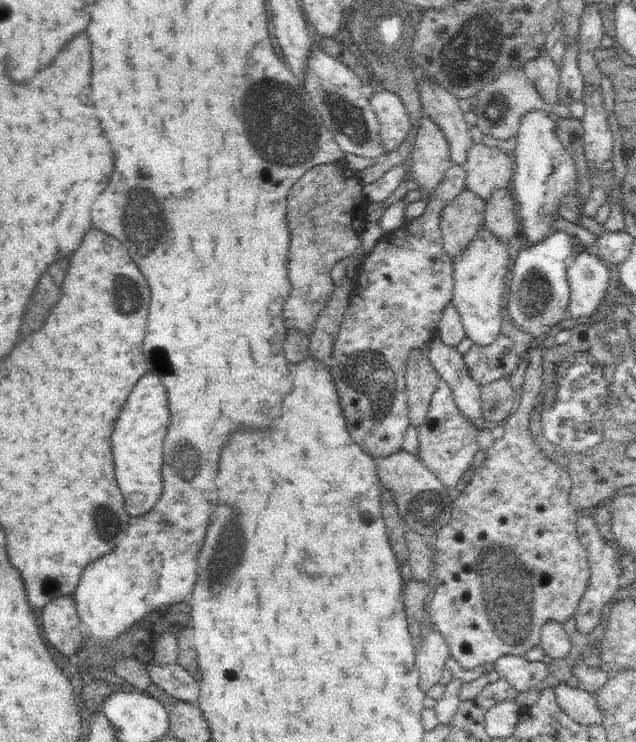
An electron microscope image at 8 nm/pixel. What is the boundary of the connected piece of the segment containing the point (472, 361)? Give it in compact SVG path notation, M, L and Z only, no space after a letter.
M499 334L489 346L471 344L471 348L463 354L463 360L473 380L479 386L485 386L499 378L511 376L511 372L517 370L521 356L509 338Z

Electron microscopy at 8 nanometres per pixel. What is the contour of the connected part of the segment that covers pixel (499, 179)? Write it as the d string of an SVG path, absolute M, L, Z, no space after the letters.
M473 144L467 150L465 160L465 184L467 190L473 192L483 202L489 202L495 188L509 190L513 182L515 162L511 160L513 154L487 148L481 144Z

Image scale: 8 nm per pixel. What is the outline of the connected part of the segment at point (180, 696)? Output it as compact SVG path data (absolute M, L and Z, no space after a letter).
M151 660L147 664L147 672L149 672L151 684L155 684L165 694L169 694L177 700L185 700L189 704L199 702L199 682L195 682L191 678L191 674L187 674L177 662L163 666L163 664Z

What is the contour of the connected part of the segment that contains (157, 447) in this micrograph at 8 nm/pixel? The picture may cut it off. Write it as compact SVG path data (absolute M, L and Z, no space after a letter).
M143 374L131 390L123 410L119 412L111 434L115 480L123 494L125 510L129 516L147 514L161 494L161 440L165 436L167 422L169 410L163 384L153 374Z

